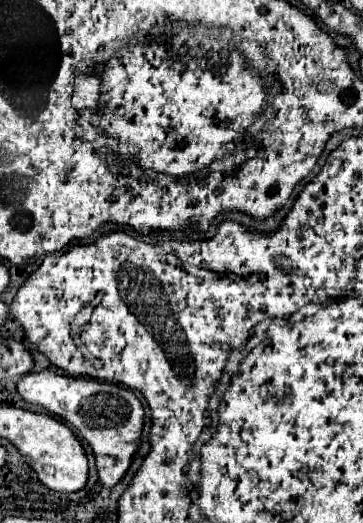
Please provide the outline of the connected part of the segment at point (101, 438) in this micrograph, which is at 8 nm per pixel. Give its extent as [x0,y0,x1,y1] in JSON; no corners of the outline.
[17,370,145,488]

